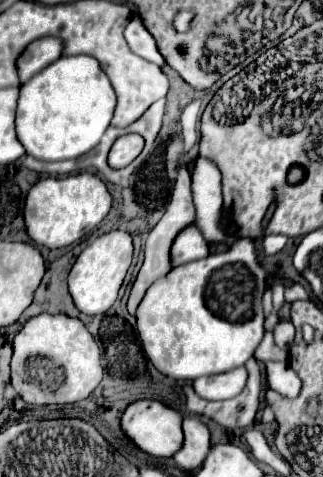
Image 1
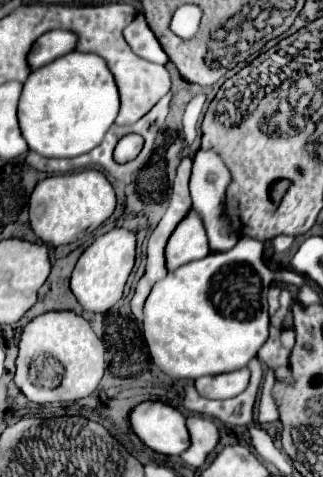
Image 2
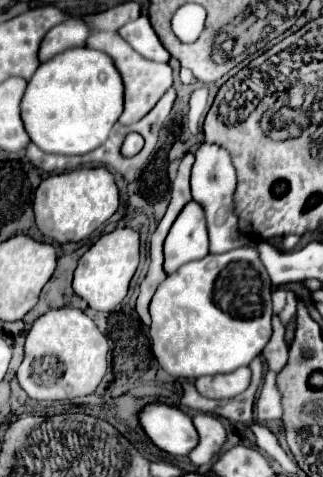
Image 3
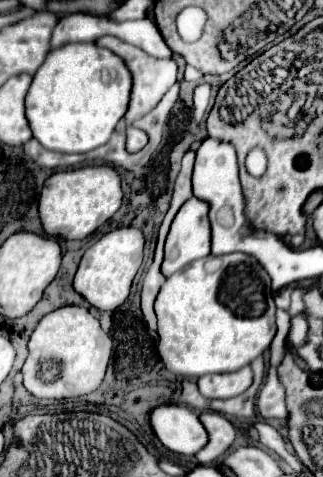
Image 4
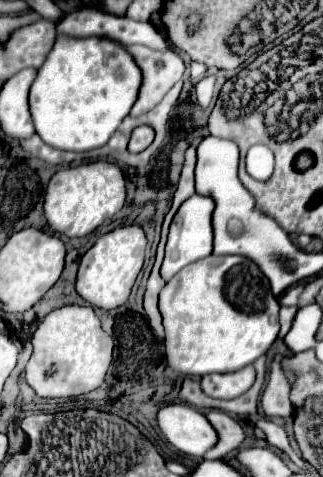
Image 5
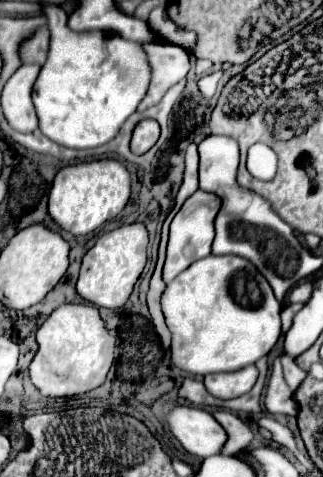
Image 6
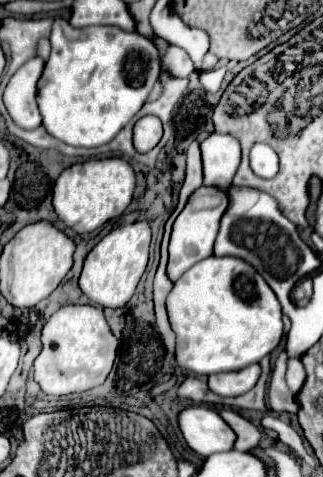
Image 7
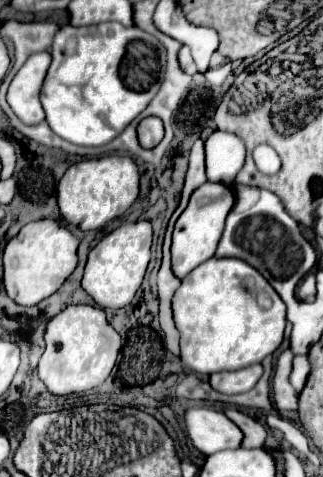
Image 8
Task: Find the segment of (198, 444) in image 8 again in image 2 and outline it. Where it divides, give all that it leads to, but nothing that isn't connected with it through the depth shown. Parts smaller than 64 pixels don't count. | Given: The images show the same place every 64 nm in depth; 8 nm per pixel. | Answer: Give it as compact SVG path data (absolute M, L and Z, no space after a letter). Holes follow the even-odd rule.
M142 402L128 414L132 432L144 446L164 456L180 456L188 446L186 420L180 410L162 402Z

